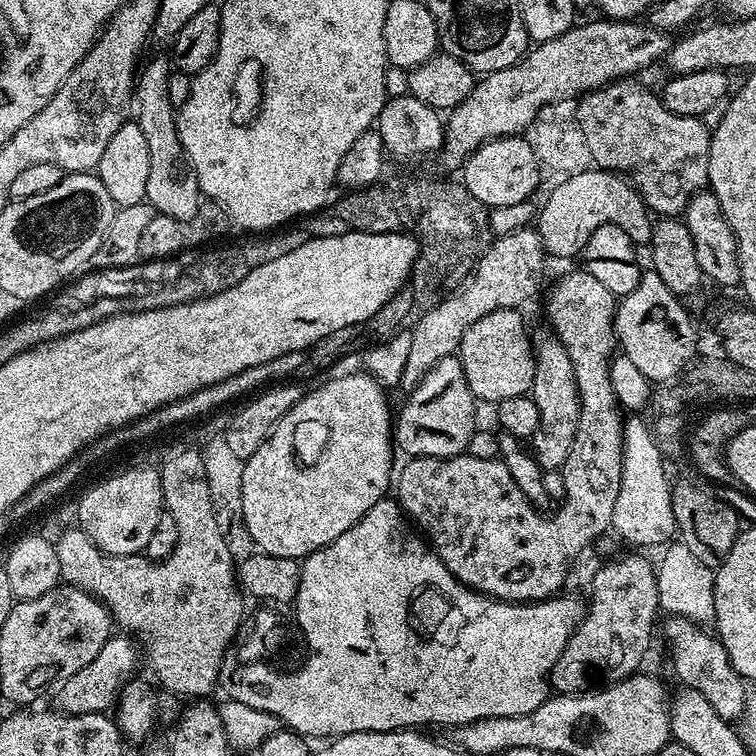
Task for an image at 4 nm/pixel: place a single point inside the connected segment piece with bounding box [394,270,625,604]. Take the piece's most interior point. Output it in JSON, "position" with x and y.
{"position":[484,530]}

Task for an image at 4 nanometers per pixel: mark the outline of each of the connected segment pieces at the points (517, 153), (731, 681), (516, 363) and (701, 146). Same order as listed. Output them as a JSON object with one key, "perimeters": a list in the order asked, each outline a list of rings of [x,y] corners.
{"perimeters":[[[[523,135],[497,136],[488,140],[481,148],[468,155],[462,165],[462,183],[474,199],[488,210],[498,207],[514,206],[527,201],[536,187],[541,187],[538,162],[535,161],[531,146]]],[[[668,616],[664,624],[664,640],[672,647],[672,668],[683,687],[698,690],[723,720],[739,721],[746,699],[746,681],[739,676],[722,646],[722,642],[707,627],[681,616]]],[[[515,308],[494,310],[486,314],[486,318],[478,318],[478,322],[466,330],[458,355],[466,374],[466,382],[477,401],[499,402],[531,393],[536,373],[536,354],[533,341],[528,341],[522,313]]],[[[625,78],[622,80],[614,80],[611,84],[606,84],[602,88],[596,88],[593,92],[587,93],[579,97],[577,103],[577,120],[581,124],[582,133],[586,136],[587,145],[590,146],[590,153],[593,154],[593,162],[597,169],[606,172],[618,172],[621,174],[629,174],[631,183],[634,185],[640,197],[644,200],[644,205],[653,213],[659,214],[664,218],[676,218],[684,211],[684,207],[691,202],[693,196],[698,192],[705,191],[709,187],[708,171],[710,170],[710,142],[712,134],[709,125],[704,125],[705,121],[699,116],[683,116],[682,114],[671,113],[663,104],[661,97],[651,92],[648,88],[640,88],[639,79]]]]}

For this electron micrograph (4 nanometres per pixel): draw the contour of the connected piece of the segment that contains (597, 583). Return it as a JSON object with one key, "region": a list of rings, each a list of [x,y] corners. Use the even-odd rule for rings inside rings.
{"region":[[[620,556],[617,560],[602,565],[592,576],[592,609],[583,613],[575,632],[561,650],[558,662],[554,662],[551,687],[560,694],[587,692],[593,687],[592,680],[604,682],[607,681],[604,680],[607,676],[616,678],[633,675],[652,644],[652,623],[656,620],[656,612],[660,611],[660,595],[653,561],[651,564],[644,556]]]}

